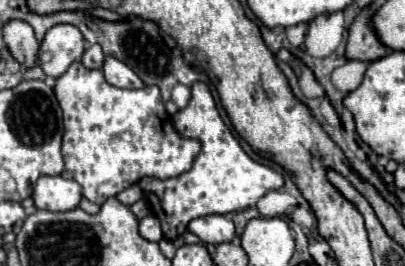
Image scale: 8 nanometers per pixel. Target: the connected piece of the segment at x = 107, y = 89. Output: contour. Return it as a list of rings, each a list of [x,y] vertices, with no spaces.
[[[76,61],[56,79],[54,93],[64,115],[62,177],[78,181],[82,195],[96,205],[106,203],[146,175],[170,179],[188,171],[200,151],[198,141],[184,139],[174,131],[158,87],[118,89],[106,83],[102,71],[86,69]]]

